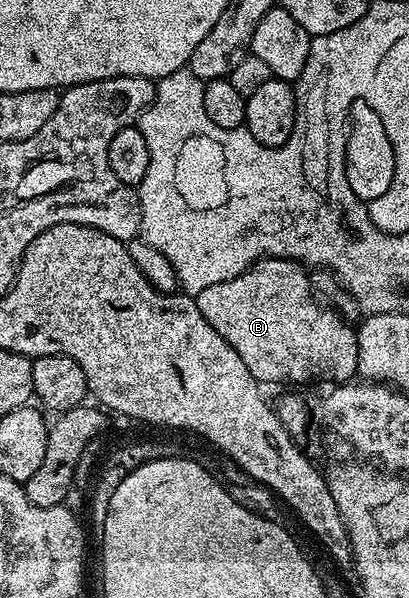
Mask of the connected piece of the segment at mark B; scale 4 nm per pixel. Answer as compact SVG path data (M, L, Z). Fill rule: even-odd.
M266 256L242 274L195 293L202 318L234 346L234 354L246 362L246 370L250 370L261 385L335 386L351 381L358 373L356 328L336 309L316 309L310 304L306 290L312 287L312 280L308 272L297 260ZM296 308L312 316L312 326L296 326Z

